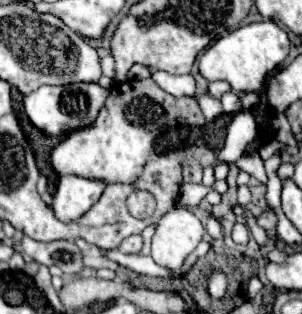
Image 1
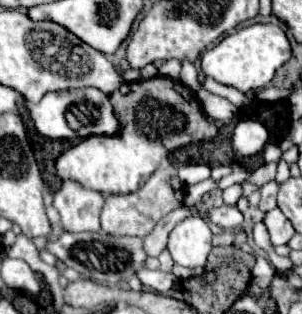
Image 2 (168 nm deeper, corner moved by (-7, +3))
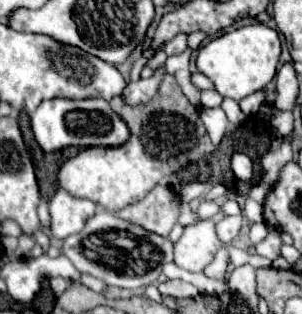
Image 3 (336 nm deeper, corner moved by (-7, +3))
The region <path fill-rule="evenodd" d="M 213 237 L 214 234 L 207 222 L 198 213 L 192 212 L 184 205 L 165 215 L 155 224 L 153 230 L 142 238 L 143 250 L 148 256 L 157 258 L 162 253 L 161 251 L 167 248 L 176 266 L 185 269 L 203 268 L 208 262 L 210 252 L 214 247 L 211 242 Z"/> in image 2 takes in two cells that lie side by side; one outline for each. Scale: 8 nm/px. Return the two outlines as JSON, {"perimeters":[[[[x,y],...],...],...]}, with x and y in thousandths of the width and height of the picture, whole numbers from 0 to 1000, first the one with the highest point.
{"perimeters":[[[[613,653],[573,675],[560,675],[546,685],[523,710],[513,713],[513,726],[497,736],[480,755],[470,758],[474,796],[490,815],[507,815],[513,822],[550,793],[556,777],[556,748],[573,723],[586,717],[596,704],[626,688],[642,688],[642,675],[619,662]]],[[[646,678],[642,688],[626,688],[586,710],[573,732],[563,736],[556,748],[553,796],[560,799],[566,818],[583,847],[599,847],[613,857],[623,854],[672,854],[682,834],[692,828],[695,803],[709,787],[702,780],[702,761],[709,745],[702,732],[685,717],[685,707]]]]}

